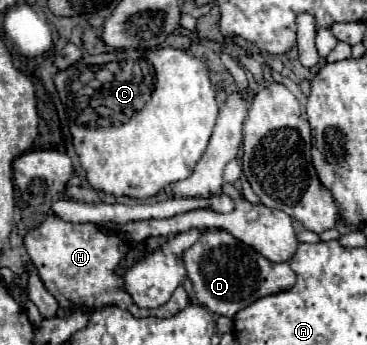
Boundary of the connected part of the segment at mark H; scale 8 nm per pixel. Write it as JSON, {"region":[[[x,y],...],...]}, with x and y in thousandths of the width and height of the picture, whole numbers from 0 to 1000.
{"region":[[[134,623],[101,664],[84,664],[68,681],[68,716],[123,838],[134,838],[134,849],[144,849],[144,861],[177,896],[215,896],[226,907],[248,907],[292,884],[319,884],[330,896],[351,896],[362,919],[466,919],[504,896],[515,878],[504,832],[482,832],[482,843],[450,884],[428,896],[373,890],[335,832],[335,803],[324,803],[324,791],[313,786],[319,768],[346,745],[351,710],[330,699],[330,687],[297,675],[270,652],[199,652],[161,635],[155,623]]]}

